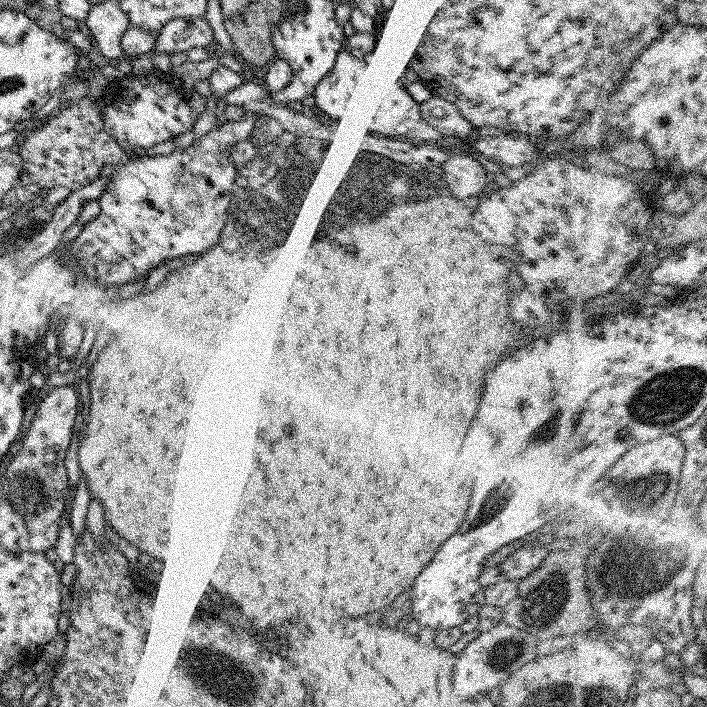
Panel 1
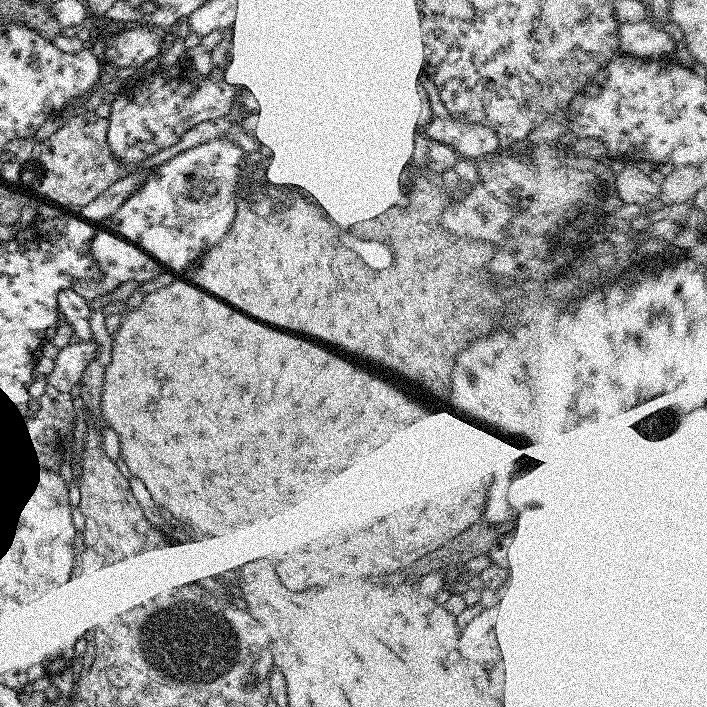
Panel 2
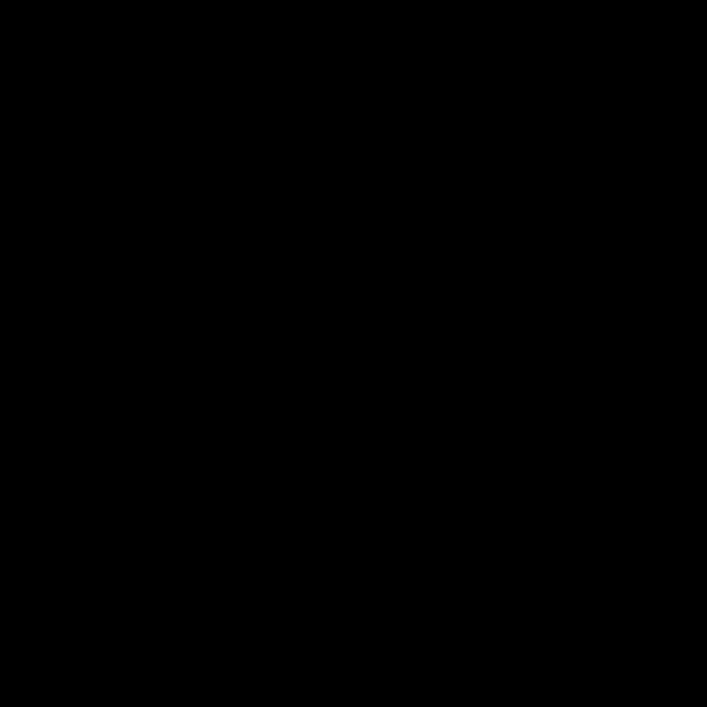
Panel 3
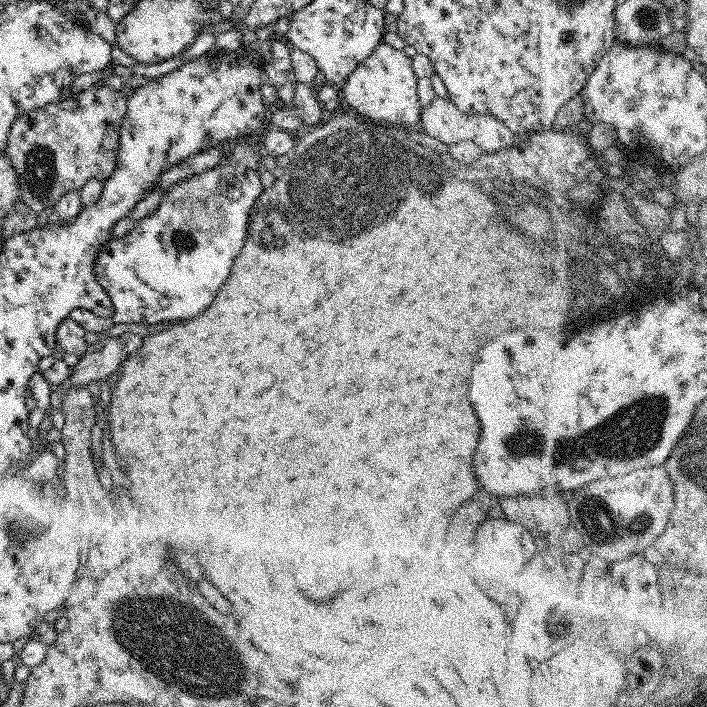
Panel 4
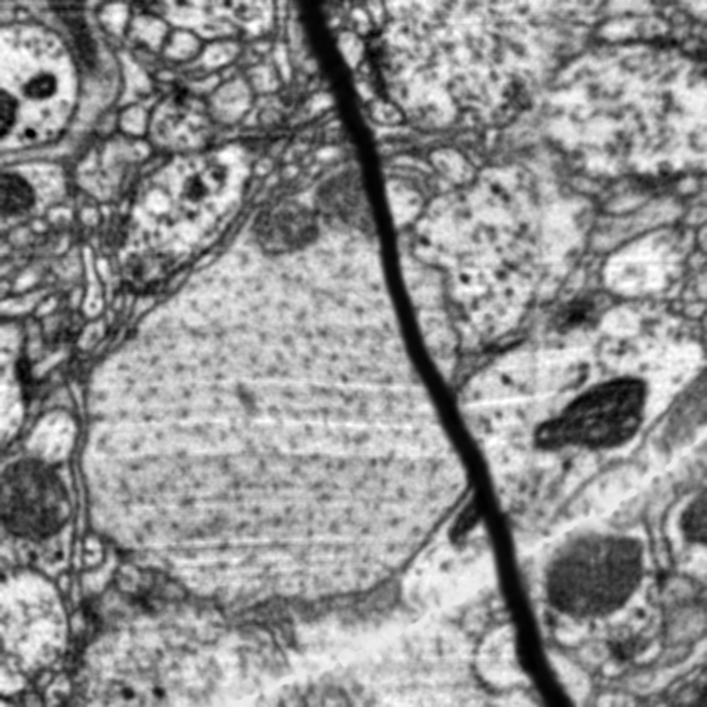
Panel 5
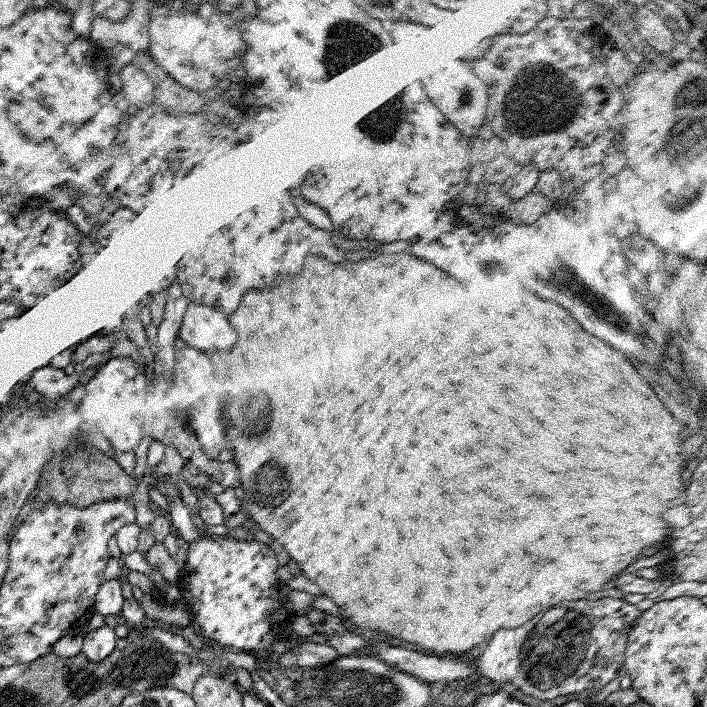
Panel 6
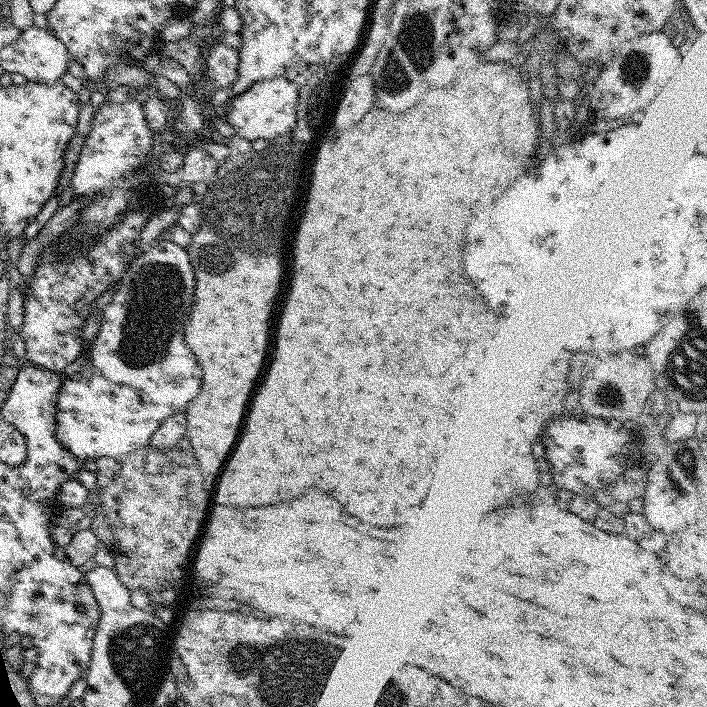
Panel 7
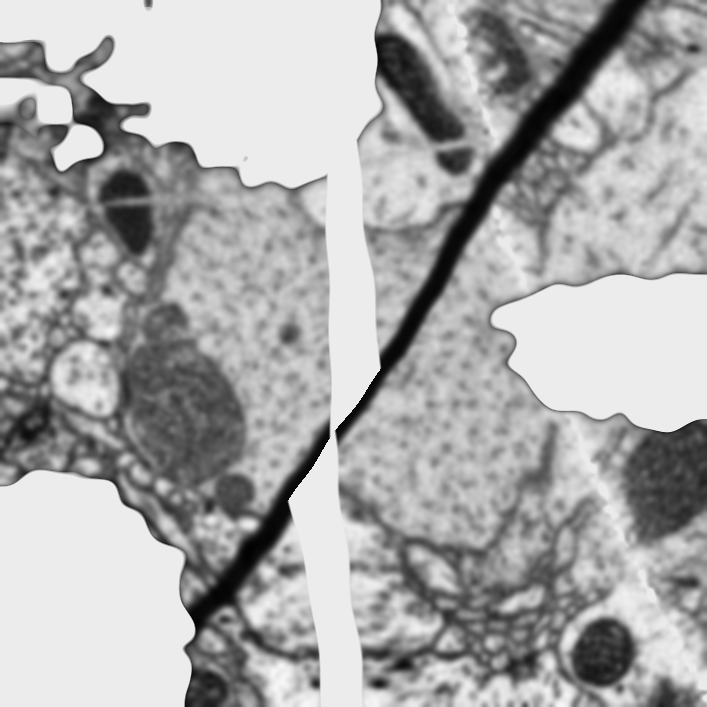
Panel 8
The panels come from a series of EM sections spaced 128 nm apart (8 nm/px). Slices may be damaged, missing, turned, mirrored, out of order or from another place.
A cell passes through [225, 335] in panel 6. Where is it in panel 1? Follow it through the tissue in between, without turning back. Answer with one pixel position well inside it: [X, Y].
[464, 173]

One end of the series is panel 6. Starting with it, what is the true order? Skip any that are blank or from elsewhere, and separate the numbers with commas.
6, 5, 1, 2, 4, 8, 7

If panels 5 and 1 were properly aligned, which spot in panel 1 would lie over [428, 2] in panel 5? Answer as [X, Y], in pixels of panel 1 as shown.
[483, 9]

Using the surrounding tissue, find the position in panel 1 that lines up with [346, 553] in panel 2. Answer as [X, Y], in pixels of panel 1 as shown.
[361, 583]

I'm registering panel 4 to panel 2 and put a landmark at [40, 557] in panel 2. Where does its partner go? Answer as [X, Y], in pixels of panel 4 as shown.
[38, 582]

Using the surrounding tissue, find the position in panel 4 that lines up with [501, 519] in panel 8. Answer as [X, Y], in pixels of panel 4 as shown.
[150, 431]

